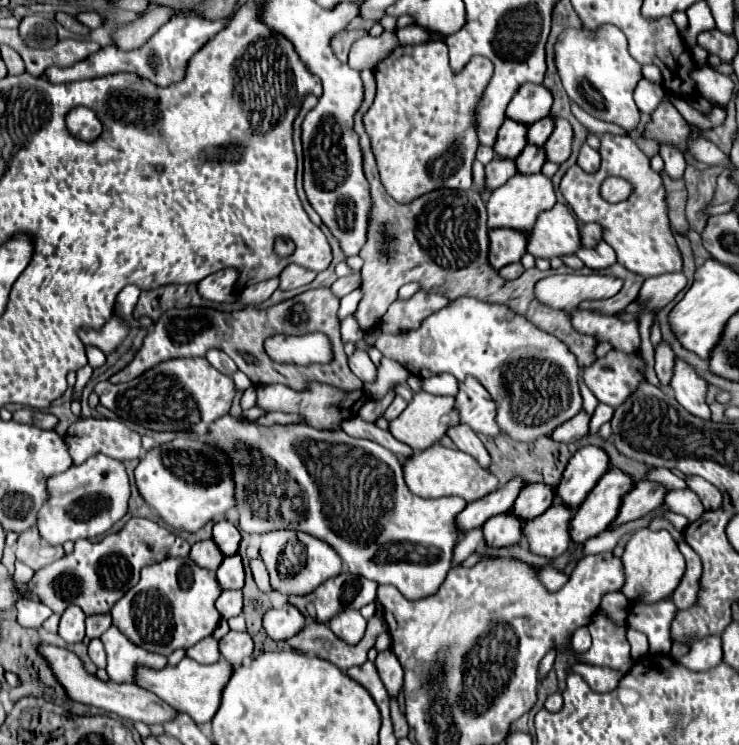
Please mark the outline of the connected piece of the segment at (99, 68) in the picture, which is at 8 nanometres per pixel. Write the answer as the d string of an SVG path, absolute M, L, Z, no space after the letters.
M171 17L141 49L135 51L121 51L117 47L103 47L91 57L87 57L81 63L75 63L73 67L49 67L45 73L51 83L71 83L71 81L81 81L81 79L95 79L95 77L105 77L109 73L137 73L143 79L149 79L157 85L171 85L177 83L185 77L185 69L189 59L209 41L213 39L227 21L209 21L209 19L199 19L199 17Z

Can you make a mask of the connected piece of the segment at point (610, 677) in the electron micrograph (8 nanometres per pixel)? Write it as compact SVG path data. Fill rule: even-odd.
M573 663L569 667L569 673L579 673L589 683L589 687L597 693L609 693L617 689L619 679L623 677L619 671L605 669L605 667L593 667L589 663Z

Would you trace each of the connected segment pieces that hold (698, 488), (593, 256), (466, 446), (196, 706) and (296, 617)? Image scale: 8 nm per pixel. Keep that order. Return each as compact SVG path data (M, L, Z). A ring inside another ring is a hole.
M691 477L687 479L687 485L691 491L695 491L701 499L701 503L705 505L705 509L721 509L723 507L723 497L721 491L717 491L717 487L709 485L705 479L701 477Z
M605 241L597 243L597 247L593 247L593 249L581 247L581 249L577 251L577 255L579 255L581 261L583 261L587 267L591 267L591 269L605 269L605 267L611 267L611 265L617 263L615 251L613 251Z
M457 425L457 427L453 427L451 431L449 431L449 437L453 439L453 443L461 449L461 451L465 451L465 453L469 453L481 467L485 467L485 469L489 469L489 465L491 465L491 455L489 455L489 451L485 449L485 445L481 443L481 439L477 437L477 433L473 433L467 425Z
M183 657L177 665L165 665L163 669L151 669L139 665L135 671L135 685L153 691L161 701L169 703L175 711L187 713L197 725L209 723L219 709L221 691L231 675L231 665L227 663L213 663L213 665L199 665L197 661Z
M285 603L281 609L267 611L265 619L263 619L263 627L265 627L267 635L275 641L297 635L297 631L301 631L303 625L305 625L305 617L301 615L301 611L297 611L297 607L289 605L289 603Z

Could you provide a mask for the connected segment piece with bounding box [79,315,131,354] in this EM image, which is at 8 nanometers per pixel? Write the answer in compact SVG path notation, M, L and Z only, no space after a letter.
M113 315L101 330L81 329L79 337L86 346L99 347L108 354L123 342L130 330L131 327L121 317Z

